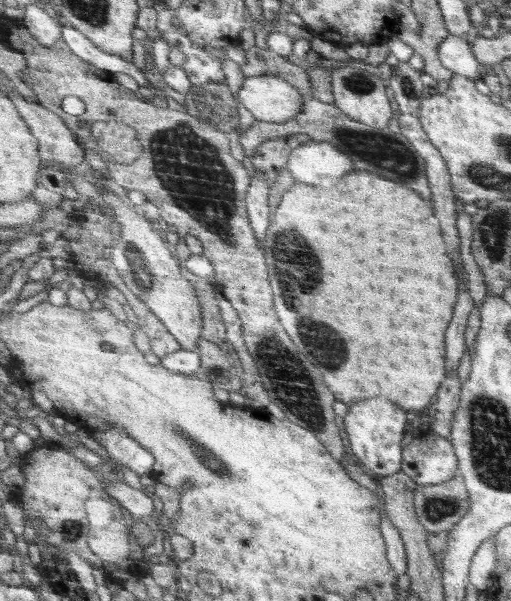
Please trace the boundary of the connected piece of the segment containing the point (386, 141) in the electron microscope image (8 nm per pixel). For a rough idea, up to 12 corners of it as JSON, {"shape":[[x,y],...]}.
{"shape":[[309,98],[285,122],[239,131],[244,162],[278,136],[307,134],[432,198],[425,161],[401,133]]}

